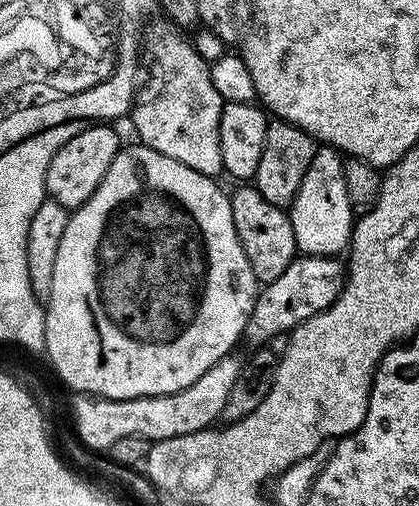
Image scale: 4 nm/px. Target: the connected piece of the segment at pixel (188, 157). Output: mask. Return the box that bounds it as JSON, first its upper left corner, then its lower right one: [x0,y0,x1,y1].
[128,23,224,176]

